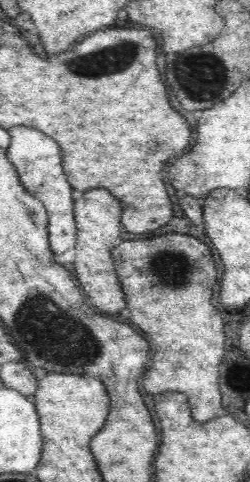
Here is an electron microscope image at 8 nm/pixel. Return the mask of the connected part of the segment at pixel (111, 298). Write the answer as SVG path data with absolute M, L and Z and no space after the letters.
M97 188L97 190L87 190L87 192L81 192L81 190L73 189L72 192L73 200L75 201L75 220L77 220L77 258L70 267L72 268L73 274L77 279L77 284L80 286L82 292L90 299L90 302L100 312L118 314L127 306L125 300L125 293L123 291L123 285L119 280L115 261L113 258L113 248L119 246L124 240L120 234L123 232L123 212L122 204L119 204L119 200L105 188Z

